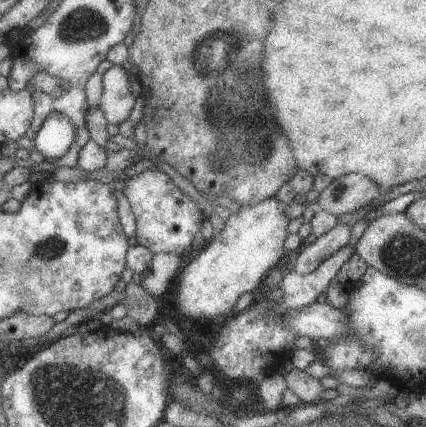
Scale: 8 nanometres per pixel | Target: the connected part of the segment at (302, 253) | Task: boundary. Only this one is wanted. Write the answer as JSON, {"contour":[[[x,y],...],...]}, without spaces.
{"contour":[[[338,222],[332,230],[318,237],[314,243],[303,244],[298,249],[299,255],[291,269],[301,275],[314,272],[321,262],[349,244],[352,234],[350,230],[352,225]]]}

